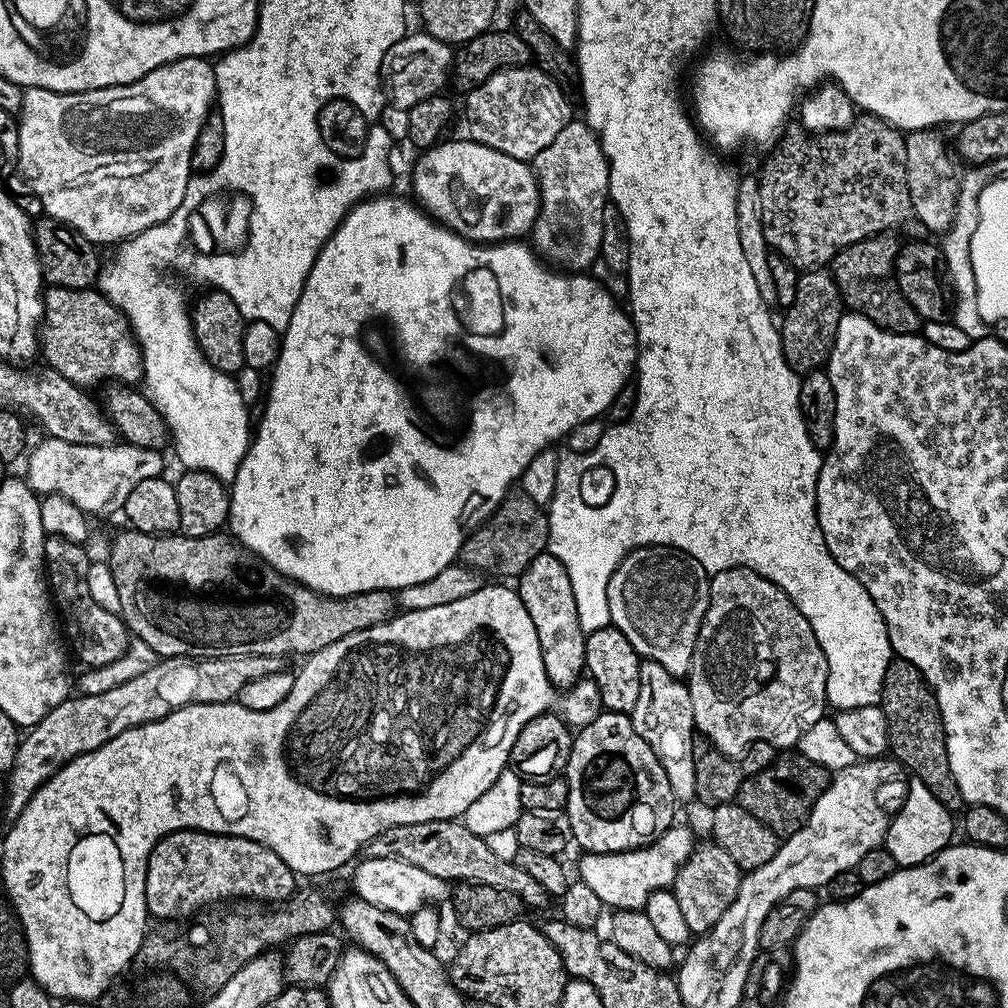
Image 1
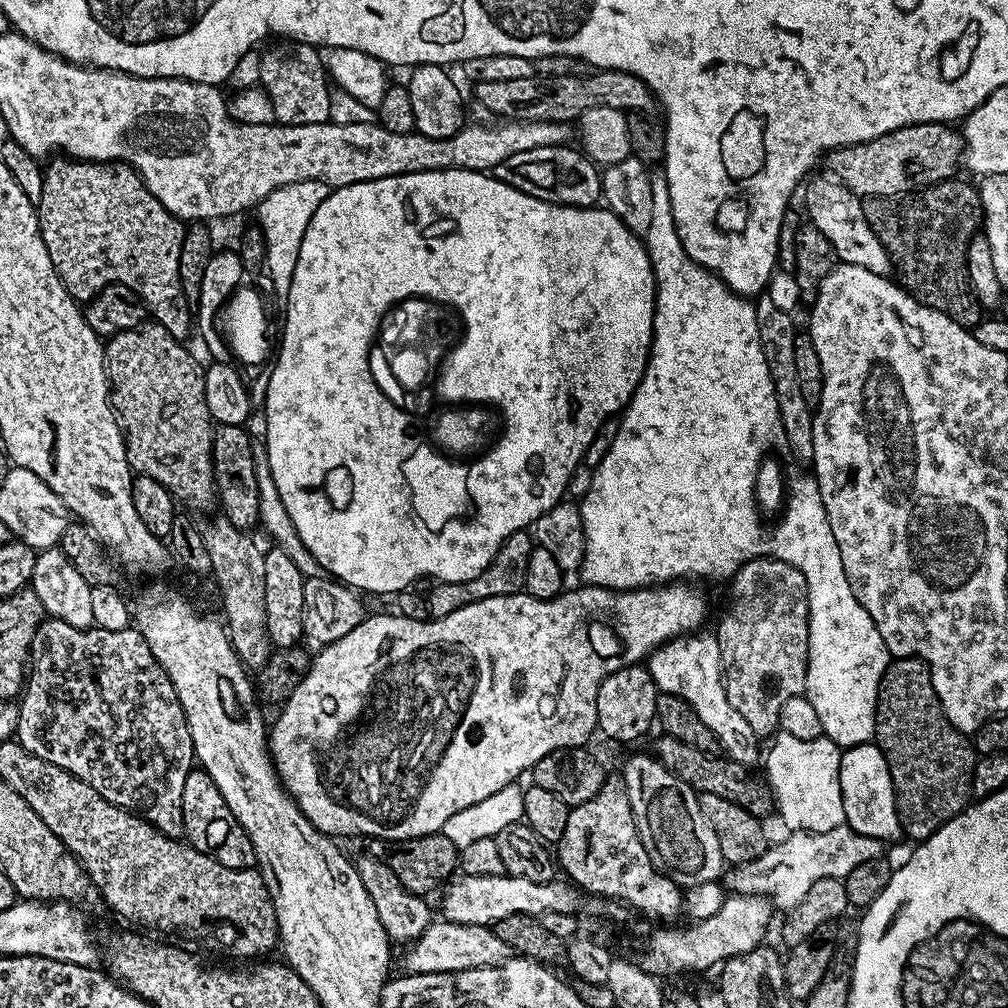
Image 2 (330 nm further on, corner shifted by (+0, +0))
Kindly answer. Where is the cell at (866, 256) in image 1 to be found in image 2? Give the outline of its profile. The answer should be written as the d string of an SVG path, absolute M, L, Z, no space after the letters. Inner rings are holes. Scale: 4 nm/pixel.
M960 179L943 180L940 184L931 184L929 188L921 188L911 194L869 196L863 201L863 206L866 222L892 259L904 291L910 293L919 304L938 310L946 314L946 318L958 322L958 326L971 330L980 323L982 309L980 300L970 286L968 268L962 266L968 266L968 243L984 223L984 208L980 205L979 187Z

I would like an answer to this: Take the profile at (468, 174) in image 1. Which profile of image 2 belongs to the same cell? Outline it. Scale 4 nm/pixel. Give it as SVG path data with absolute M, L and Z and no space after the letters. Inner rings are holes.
M542 146L534 150L522 150L522 154L510 154L497 164L494 175L522 194L530 194L551 204L569 204L571 208L591 208L602 196L602 172L583 151L572 146Z

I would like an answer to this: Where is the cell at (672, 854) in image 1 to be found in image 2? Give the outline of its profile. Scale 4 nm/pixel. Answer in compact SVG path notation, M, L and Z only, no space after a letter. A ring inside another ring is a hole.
M847 823L825 832L792 832L781 844L776 844L773 848L771 845L757 860L733 867L727 873L727 887L732 887L731 891L736 894L767 896L777 909L787 910L806 898L814 882L822 878L841 879L850 874L854 866L881 859L885 855L884 848L885 841L858 834Z

